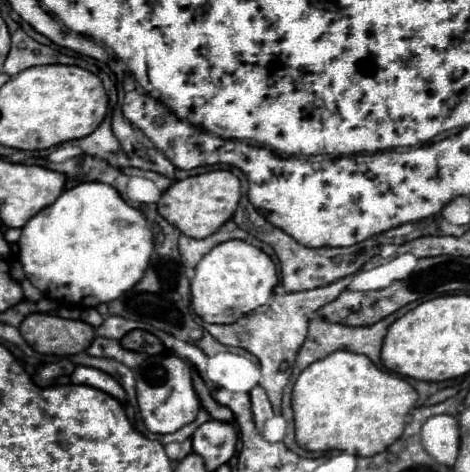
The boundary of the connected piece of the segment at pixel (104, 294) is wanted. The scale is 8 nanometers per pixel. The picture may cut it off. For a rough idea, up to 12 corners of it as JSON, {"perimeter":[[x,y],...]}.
{"perimeter":[[79,183],[21,229],[47,297],[95,307],[153,253],[147,219],[107,183]]}

